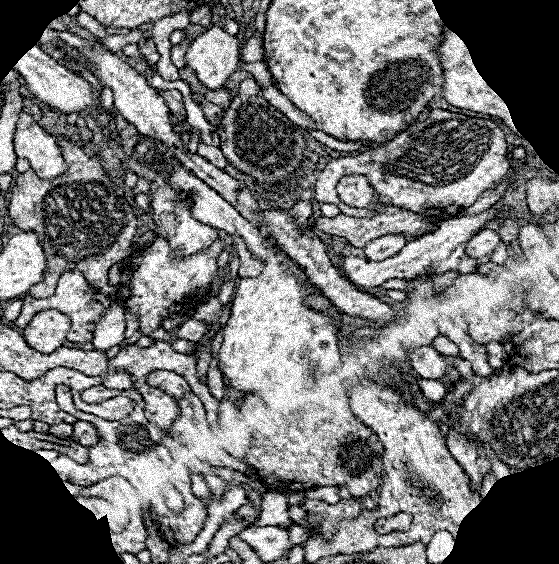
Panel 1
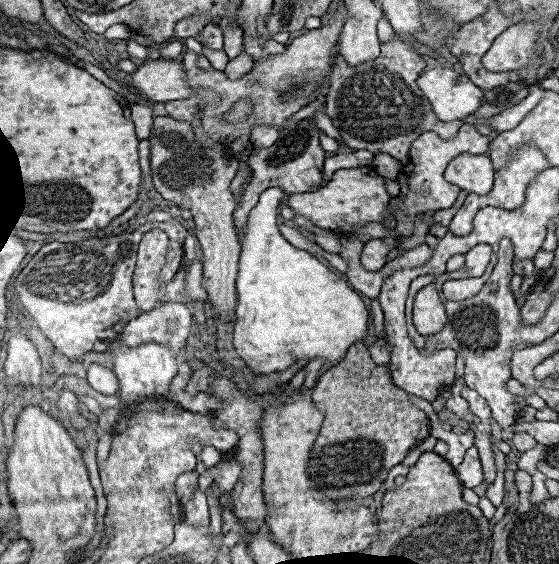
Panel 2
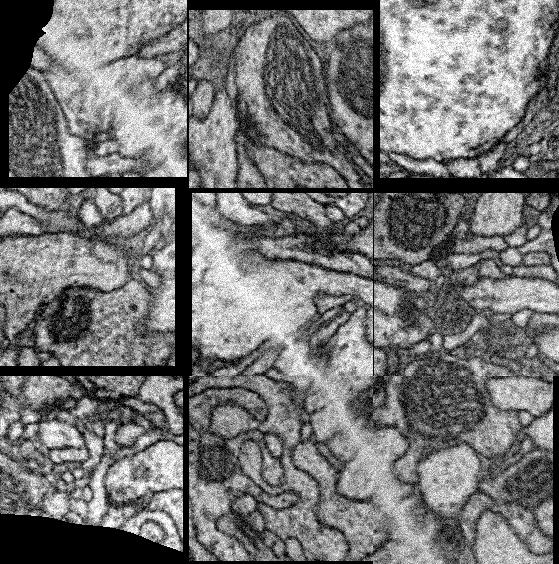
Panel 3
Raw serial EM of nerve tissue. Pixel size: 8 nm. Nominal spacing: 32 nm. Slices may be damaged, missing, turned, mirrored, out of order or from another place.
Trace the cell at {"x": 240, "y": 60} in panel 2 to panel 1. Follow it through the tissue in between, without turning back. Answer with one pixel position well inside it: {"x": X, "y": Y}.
{"x": 174, "y": 98}

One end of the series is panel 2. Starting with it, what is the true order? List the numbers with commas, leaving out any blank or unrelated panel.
2, 3, 1

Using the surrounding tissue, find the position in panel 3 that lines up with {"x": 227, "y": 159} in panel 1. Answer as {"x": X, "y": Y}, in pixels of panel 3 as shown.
{"x": 417, "y": 262}

